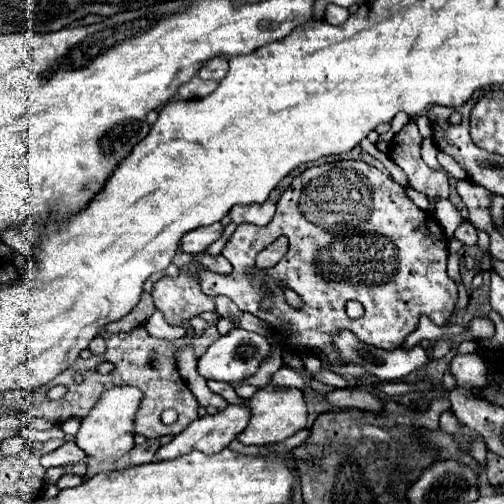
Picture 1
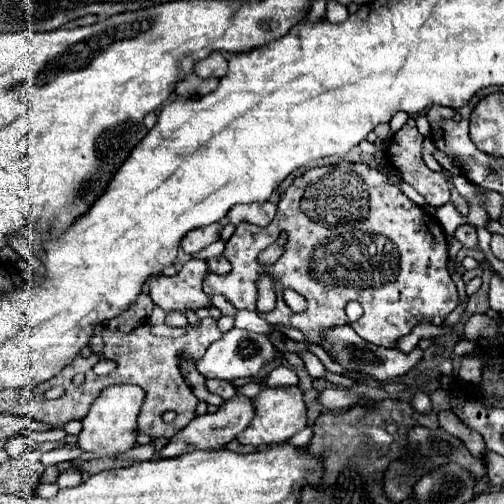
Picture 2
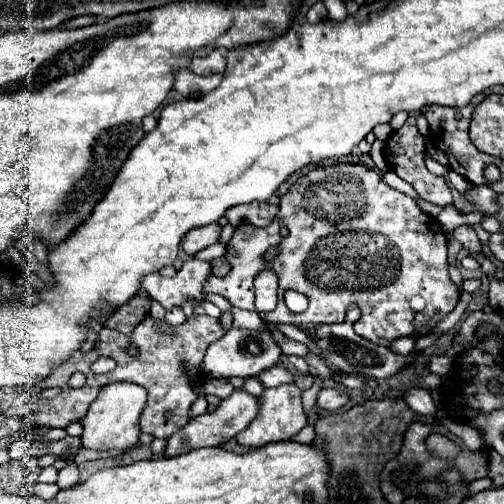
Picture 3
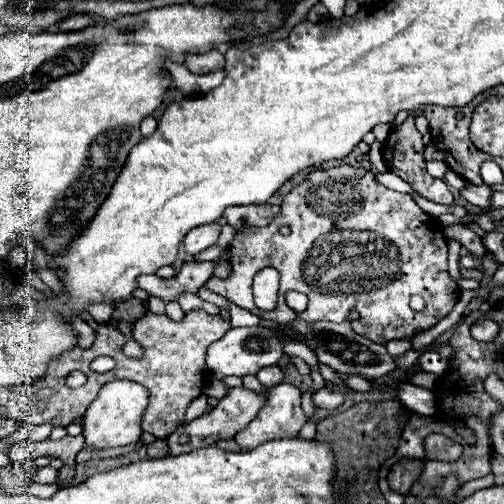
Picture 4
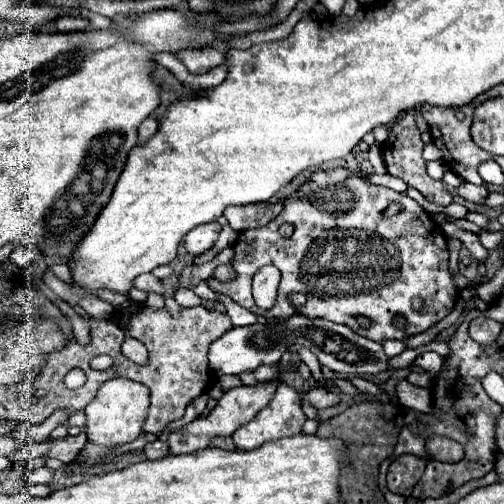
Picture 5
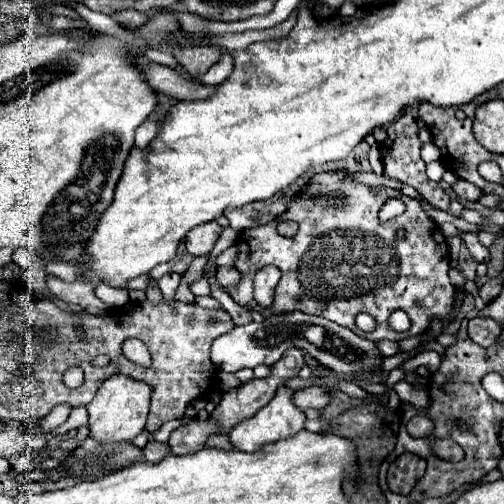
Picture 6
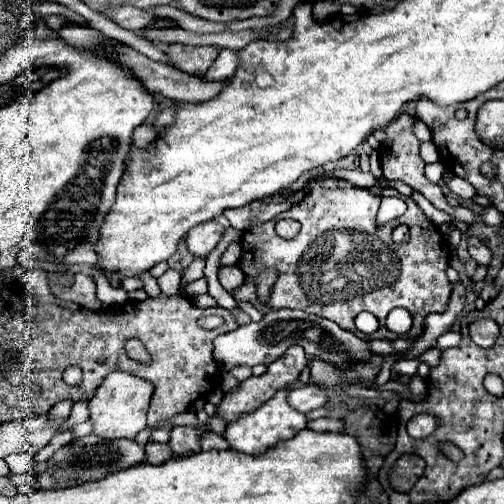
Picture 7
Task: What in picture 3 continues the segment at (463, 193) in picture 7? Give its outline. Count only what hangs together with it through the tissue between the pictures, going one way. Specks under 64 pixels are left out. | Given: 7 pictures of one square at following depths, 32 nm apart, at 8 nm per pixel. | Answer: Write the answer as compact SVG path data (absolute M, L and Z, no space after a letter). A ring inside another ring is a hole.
M472 186L470 190L464 192L464 196L468 202L478 206L478 210L482 210L484 214L496 214L498 212L496 192L490 190L488 186Z

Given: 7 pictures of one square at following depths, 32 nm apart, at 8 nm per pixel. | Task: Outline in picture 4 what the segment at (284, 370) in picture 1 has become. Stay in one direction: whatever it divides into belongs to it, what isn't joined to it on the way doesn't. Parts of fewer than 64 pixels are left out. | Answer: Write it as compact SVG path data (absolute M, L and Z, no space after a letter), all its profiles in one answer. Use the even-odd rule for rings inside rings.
M268 366L268 368L262 368L260 372L256 372L256 378L262 386L272 386L272 384L284 382L284 372L280 366Z

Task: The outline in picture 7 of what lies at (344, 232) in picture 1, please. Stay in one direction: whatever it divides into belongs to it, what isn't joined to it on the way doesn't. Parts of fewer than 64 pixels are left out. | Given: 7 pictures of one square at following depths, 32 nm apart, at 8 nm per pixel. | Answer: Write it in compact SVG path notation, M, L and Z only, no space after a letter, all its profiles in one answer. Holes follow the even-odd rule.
M318 180L312 184L302 202L294 204L290 210L278 216L292 218L302 224L296 238L282 240L276 236L274 224L278 218L244 232L240 240L242 256L238 266L250 278L250 282L232 292L234 298L252 302L262 314L266 310L298 308L308 314L328 318L366 340L394 340L396 334L386 328L384 320L392 308L402 306L410 310L414 324L406 334L400 336L408 340L418 336L424 328L426 314L446 310L452 292L452 284L446 278L450 252L440 228L424 216L424 212L412 202L410 196L402 196L392 188L384 188L382 196L402 198L408 204L408 210L400 218L378 226L376 212L380 206L380 196L372 196L366 188L352 186L344 180ZM398 224L406 224L410 228L408 244L392 242L390 234ZM266 268L274 268L278 278L270 290L268 300L260 300L256 292L256 278ZM362 310L372 312L380 320L380 328L370 336L358 332L354 326L354 318Z

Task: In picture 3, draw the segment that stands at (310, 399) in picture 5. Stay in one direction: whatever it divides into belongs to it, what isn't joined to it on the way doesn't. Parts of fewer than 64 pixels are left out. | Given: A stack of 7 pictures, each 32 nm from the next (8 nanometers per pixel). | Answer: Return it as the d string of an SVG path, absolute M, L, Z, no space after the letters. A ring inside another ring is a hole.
M322 388L320 396L316 398L316 406L330 410L330 412L338 410L346 402L348 402L348 394L344 390L338 390L338 388Z

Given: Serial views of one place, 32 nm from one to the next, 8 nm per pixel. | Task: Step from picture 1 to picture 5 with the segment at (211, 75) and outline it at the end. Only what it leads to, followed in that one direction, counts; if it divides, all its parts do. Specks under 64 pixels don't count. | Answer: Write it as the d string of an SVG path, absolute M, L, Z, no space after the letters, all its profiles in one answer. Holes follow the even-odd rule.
M186 48L186 50L180 50L176 52L176 58L188 68L188 72L192 74L204 74L208 72L210 68L218 66L224 62L224 54L220 48Z

